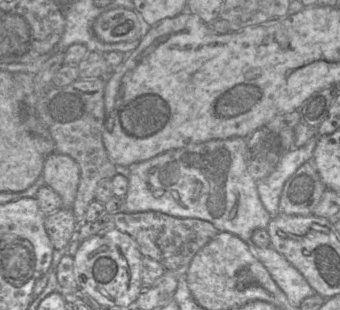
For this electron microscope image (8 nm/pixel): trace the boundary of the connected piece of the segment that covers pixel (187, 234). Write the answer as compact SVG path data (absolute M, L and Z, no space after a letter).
M147 211L138 213L107 213L95 222L85 222L79 227L78 232L75 231L74 239L79 239L81 242L97 235L100 232L105 232L111 229L117 229L121 232L130 235L138 244L139 250L143 257L149 257L159 262L166 271L172 271L177 276L186 276L189 265L194 256L206 246L219 231L208 221L196 218L177 218L157 211Z

